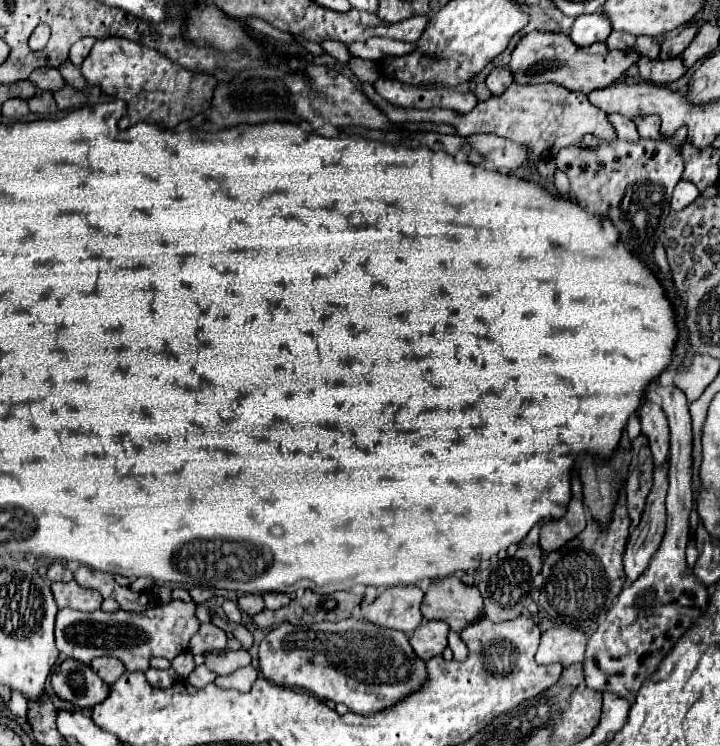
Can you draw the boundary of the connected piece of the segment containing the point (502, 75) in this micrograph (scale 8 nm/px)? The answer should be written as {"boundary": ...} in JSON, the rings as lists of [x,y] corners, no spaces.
{"boundary":[[[506,67],[494,69],[486,77],[486,87],[492,91],[492,95],[502,95],[510,85],[512,85],[512,73]]]}

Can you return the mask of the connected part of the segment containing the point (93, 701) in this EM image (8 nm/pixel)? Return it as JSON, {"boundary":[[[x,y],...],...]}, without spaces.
{"boundary":[[[66,659],[60,663],[52,675],[54,693],[76,705],[76,707],[94,707],[108,697],[110,687],[82,661]]]}

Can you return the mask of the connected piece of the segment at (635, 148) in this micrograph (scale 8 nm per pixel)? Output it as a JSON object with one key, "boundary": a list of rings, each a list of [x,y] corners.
{"boundary":[[[680,129],[674,137],[666,137],[666,143],[642,139],[640,143],[628,143],[628,141],[602,141],[592,135],[582,139],[584,147],[566,147],[556,155],[556,165],[560,171],[564,171],[570,179],[574,201],[582,205],[586,211],[590,211],[594,217],[608,219],[620,233],[620,241],[626,243],[626,247],[638,257],[638,259],[650,259],[654,253],[654,247],[664,233],[664,221],[670,213],[670,197],[674,185],[682,179],[682,157],[680,149],[686,139],[686,129]]]}

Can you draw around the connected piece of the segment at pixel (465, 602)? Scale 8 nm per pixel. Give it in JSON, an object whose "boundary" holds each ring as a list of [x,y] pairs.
{"boundary":[[[450,575],[432,581],[422,601],[422,615],[446,621],[452,631],[460,633],[484,615],[484,601],[476,587],[464,585],[458,577]]]}

